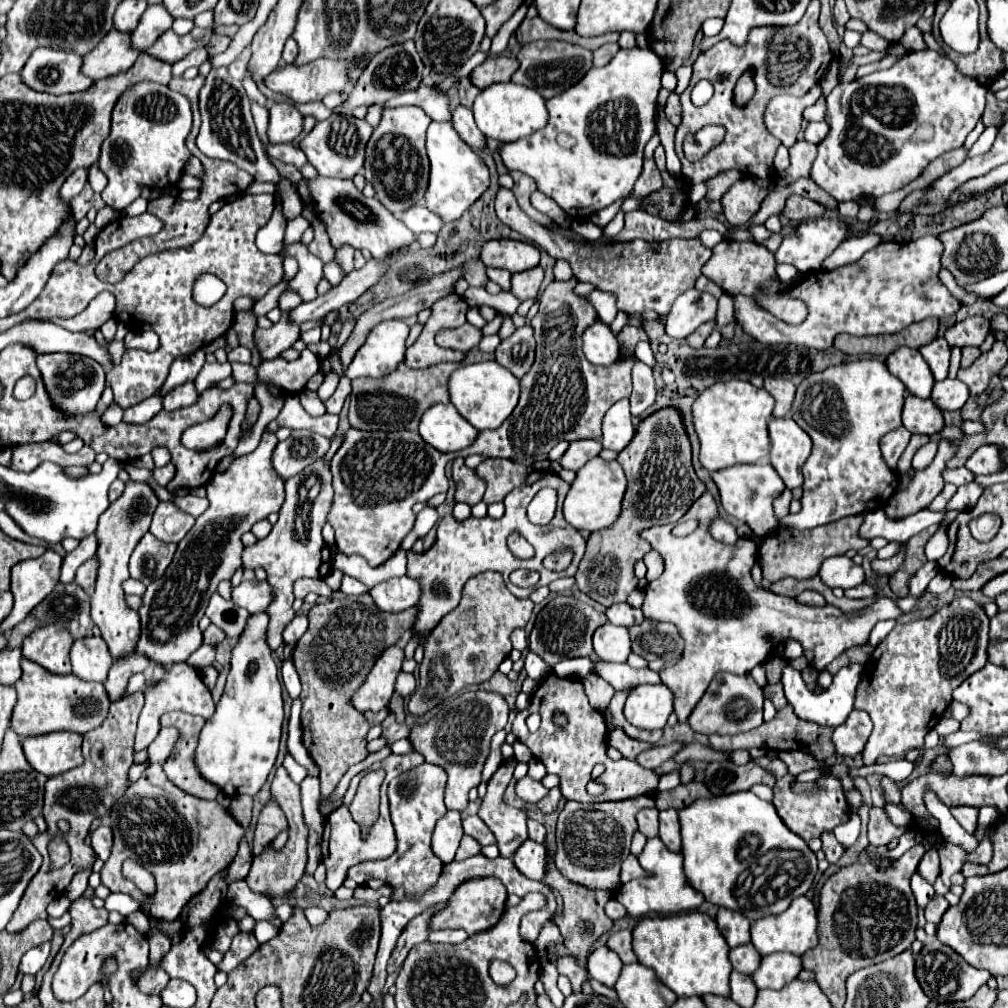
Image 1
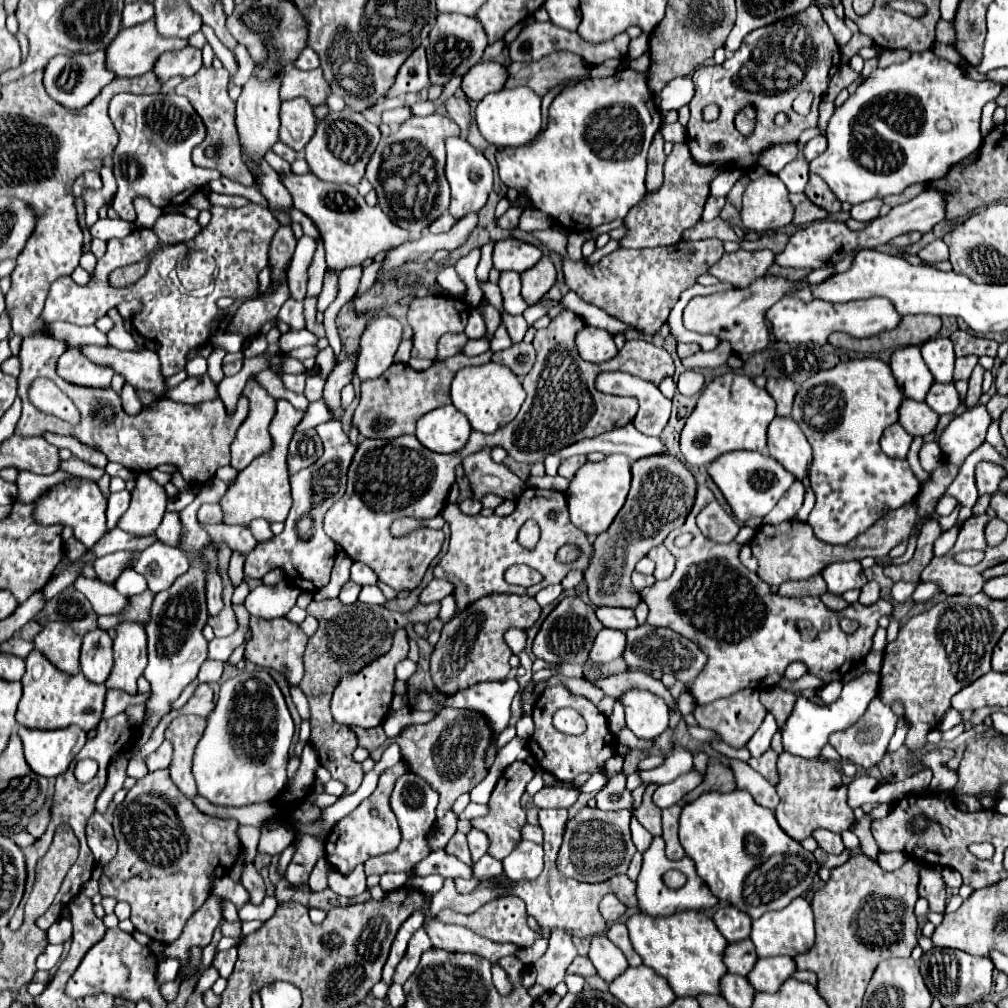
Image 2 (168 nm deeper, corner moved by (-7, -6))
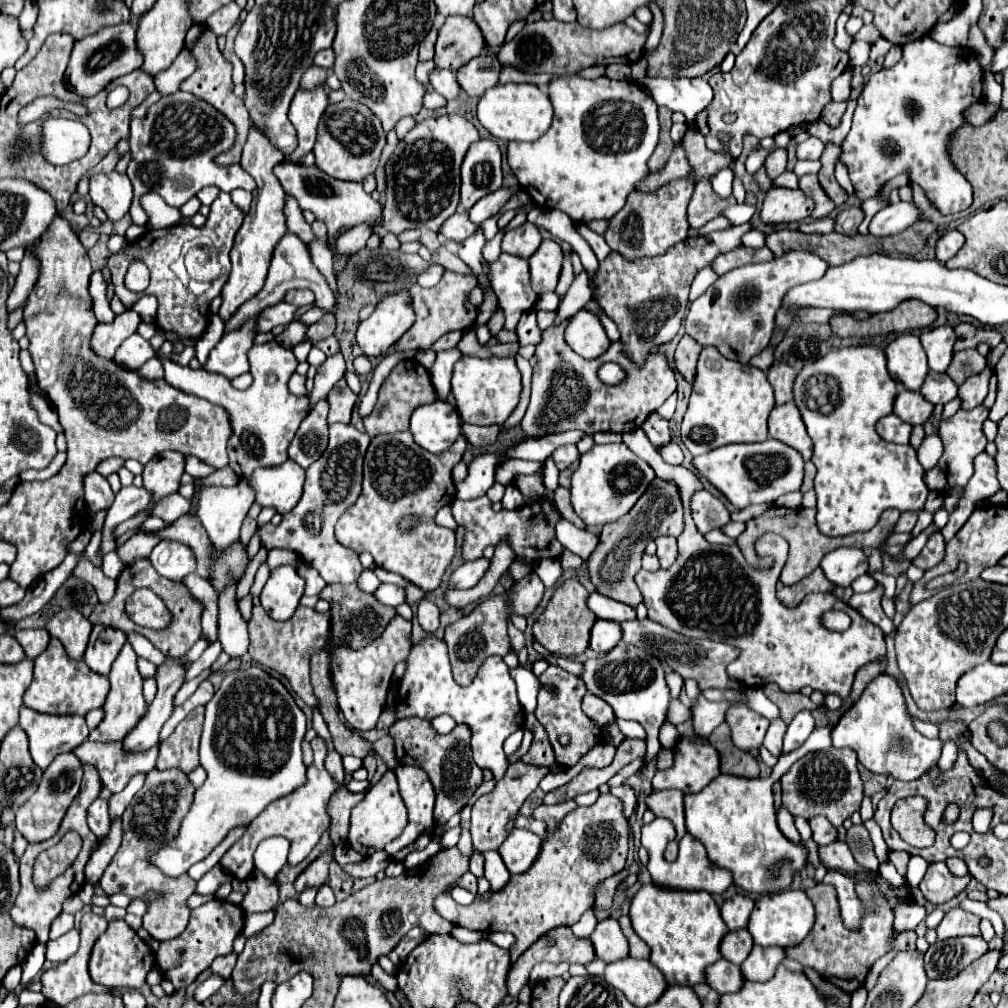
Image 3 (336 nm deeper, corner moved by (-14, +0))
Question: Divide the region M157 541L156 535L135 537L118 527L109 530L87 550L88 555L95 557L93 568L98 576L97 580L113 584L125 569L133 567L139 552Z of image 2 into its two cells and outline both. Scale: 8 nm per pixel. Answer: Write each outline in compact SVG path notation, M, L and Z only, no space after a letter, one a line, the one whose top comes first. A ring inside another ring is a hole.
M118 527L109 530L98 542L87 550L88 555L95 559L103 558L107 554L113 554L119 551L135 551L139 554L145 550L153 542L157 542L157 536L151 537L135 537L129 532L123 532Z
M119 551L95 559L93 568L98 576L97 580L105 584L113 584L125 569L133 567L133 564L137 562L137 557L138 553L135 551Z

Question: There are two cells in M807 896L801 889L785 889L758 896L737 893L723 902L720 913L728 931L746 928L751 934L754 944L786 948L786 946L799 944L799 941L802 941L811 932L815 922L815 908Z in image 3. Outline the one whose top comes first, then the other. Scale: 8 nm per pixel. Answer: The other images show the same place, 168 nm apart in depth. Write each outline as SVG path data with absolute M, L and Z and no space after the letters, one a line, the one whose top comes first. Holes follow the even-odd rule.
M785 889L766 895L753 896L755 907L751 911L746 930L759 946L786 948L799 944L811 932L815 922L815 908L808 895L801 889Z
M737 893L732 898L725 900L720 907L720 913L728 931L746 928L754 907L755 901L751 894Z

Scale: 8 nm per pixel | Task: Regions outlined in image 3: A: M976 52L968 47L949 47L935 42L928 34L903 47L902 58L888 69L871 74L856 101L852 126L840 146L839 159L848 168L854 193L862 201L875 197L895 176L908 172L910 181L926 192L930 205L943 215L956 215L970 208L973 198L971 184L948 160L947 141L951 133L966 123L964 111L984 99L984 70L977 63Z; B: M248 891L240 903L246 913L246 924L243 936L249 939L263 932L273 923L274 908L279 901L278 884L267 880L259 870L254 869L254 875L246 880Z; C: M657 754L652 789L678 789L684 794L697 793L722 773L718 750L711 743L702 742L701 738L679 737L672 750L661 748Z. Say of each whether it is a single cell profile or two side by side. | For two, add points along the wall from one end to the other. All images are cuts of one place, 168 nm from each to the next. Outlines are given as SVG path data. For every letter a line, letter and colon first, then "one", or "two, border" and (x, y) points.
A: one
B: two, border (273, 910), (269, 909), (267, 911), (246, 914)
C: two, border (672, 750), (671, 765), (663, 769), (656, 769)

